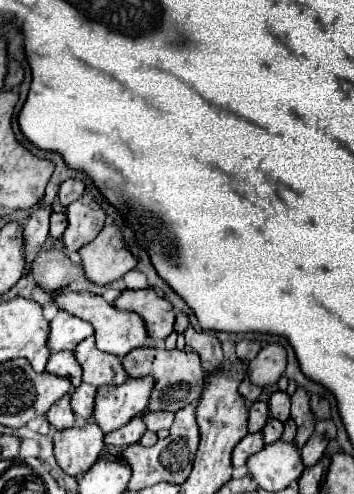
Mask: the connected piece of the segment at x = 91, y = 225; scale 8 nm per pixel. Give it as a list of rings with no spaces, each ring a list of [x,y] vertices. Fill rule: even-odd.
[[[84,194],[82,198],[78,198],[68,206],[66,220],[68,226],[64,230],[62,244],[64,250],[70,254],[78,252],[82,246],[86,246],[98,236],[98,232],[104,226],[106,214],[100,208],[100,204],[94,198],[90,198],[90,194]]]

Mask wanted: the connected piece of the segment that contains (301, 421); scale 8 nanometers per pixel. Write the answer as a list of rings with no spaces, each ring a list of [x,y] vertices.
[[[298,388],[292,396],[292,412],[290,418],[296,422],[296,438],[294,444],[298,446],[298,450],[304,448],[304,444],[308,442],[308,438],[314,432],[314,416],[310,412],[310,404],[308,404],[308,394],[304,388]]]

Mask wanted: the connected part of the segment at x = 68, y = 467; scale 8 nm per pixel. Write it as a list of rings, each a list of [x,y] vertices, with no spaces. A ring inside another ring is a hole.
[[[88,420],[80,428],[68,428],[66,432],[54,432],[54,458],[58,466],[74,478],[86,474],[98,460],[104,444],[104,436]]]

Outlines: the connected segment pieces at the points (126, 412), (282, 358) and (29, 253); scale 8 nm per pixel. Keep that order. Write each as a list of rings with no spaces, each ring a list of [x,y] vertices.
[[[126,380],[114,388],[98,388],[94,398],[92,420],[100,426],[104,434],[110,434],[132,418],[146,412],[146,400],[150,400],[150,388],[154,380]]]
[[[268,344],[258,352],[258,356],[248,364],[252,384],[262,388],[272,386],[284,374],[286,368],[286,350],[280,344]]]
[[[38,208],[30,218],[28,224],[24,226],[24,274],[30,270],[30,264],[36,256],[36,252],[42,248],[44,240],[48,238],[48,218],[52,210],[50,208]]]

